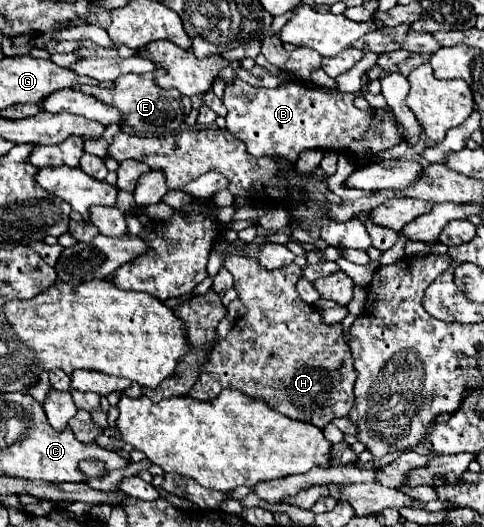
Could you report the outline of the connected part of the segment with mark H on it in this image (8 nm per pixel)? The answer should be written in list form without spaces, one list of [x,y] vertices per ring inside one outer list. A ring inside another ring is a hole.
[[[229,256],[225,260],[225,268],[235,278],[233,288],[237,290],[239,300],[245,304],[247,314],[235,320],[233,330],[227,334],[227,338],[221,340],[221,344],[217,344],[215,350],[209,354],[209,360],[201,368],[199,378],[191,386],[187,396],[195,400],[209,400],[215,398],[223,388],[235,388],[245,392],[247,396],[263,398],[277,412],[295,420],[311,422],[317,428],[325,428],[333,418],[349,416],[355,400],[353,384],[357,378],[353,358],[345,344],[341,324],[323,324],[319,312],[297,296],[295,284],[301,276],[301,268],[297,264],[289,264],[277,270],[265,270],[263,266],[257,266],[255,258],[245,256]]]

